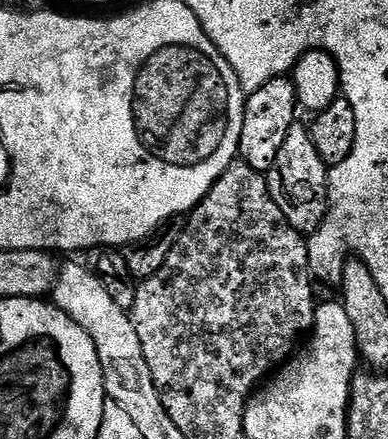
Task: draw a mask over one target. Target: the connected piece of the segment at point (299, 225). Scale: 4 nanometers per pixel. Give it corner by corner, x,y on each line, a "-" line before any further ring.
294,121
291,129
287,129
287,137
267,178
269,192
275,205
279,205
279,213
287,217
299,234
306,237
314,235
323,225
325,214
329,211
329,168
325,166
323,157
319,157
315,141
311,141
311,133
304,122

